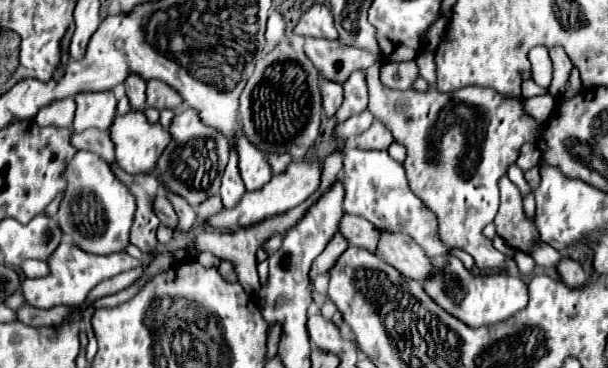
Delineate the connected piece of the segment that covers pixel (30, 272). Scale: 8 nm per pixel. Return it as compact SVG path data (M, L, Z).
M26 260L26 264L22 264L22 274L26 278L42 278L48 274L48 262L46 260Z

